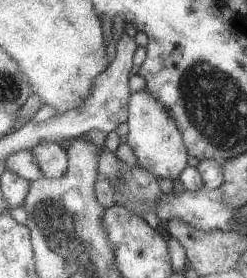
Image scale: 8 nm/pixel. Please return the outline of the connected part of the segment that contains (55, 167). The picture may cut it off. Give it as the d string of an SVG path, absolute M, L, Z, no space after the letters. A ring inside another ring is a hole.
M42 141L40 145L30 149L45 177L61 179L66 175L70 165L70 150L64 149L62 145L54 143L54 141Z

